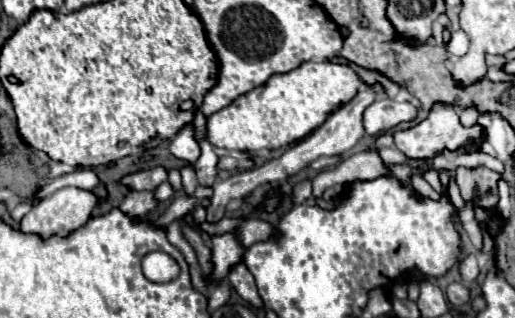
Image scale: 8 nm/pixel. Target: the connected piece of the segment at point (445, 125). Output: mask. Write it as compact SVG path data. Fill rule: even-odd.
M442 103L434 105L434 109L430 111L430 115L428 115L426 121L414 125L412 129L396 131L396 133L394 133L396 147L398 147L402 153L406 153L408 157L434 157L434 155L438 155L444 147L446 147L446 149L458 149L458 147L462 147L462 145L466 143L466 139L474 139L474 143L476 143L476 147L478 147L480 141L482 141L482 127L478 127L478 125L474 125L474 127L470 127L470 129L462 127L462 125L460 125L460 119L458 119L458 111L456 111L454 107L442 105Z

